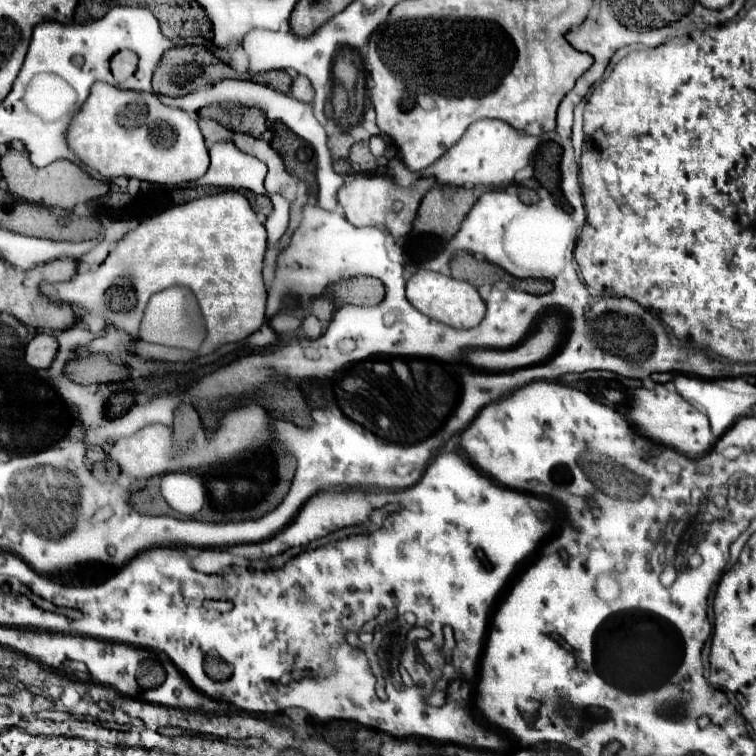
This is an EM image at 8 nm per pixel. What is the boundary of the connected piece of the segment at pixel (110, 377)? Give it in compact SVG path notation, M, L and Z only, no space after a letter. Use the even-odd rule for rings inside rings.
M87 355L71 359L65 365L65 377L81 385L101 385L127 379L125 365L115 365L103 355Z

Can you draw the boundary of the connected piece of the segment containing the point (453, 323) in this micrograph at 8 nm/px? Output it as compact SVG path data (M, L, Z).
M417 271L409 281L407 281L407 299L409 303L419 309L421 313L425 313L427 317L441 321L453 329L471 329L475 325L481 323L483 315L485 315L485 303L479 297L477 289L471 283L465 281L457 281L453 277L445 277L441 273L435 271Z

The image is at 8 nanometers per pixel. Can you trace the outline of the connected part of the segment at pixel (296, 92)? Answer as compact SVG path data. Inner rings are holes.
M299 75L299 77L295 77L293 79L293 87L291 87L291 95L295 97L295 99L301 99L303 103L311 103L313 101L313 87L311 87L311 83L309 83L309 79L305 79L303 75Z

